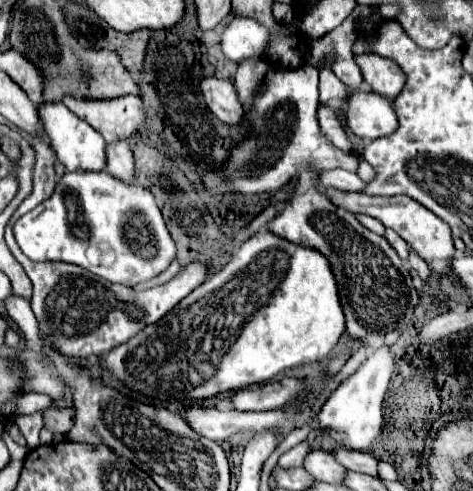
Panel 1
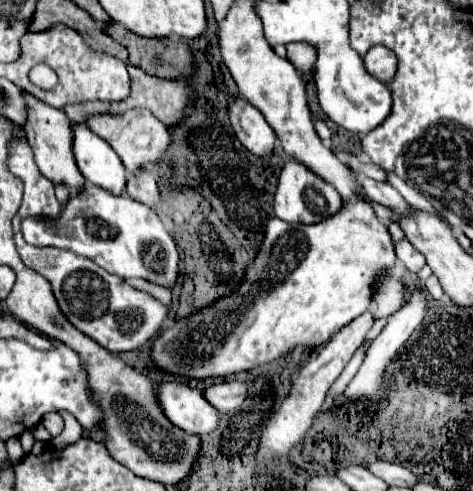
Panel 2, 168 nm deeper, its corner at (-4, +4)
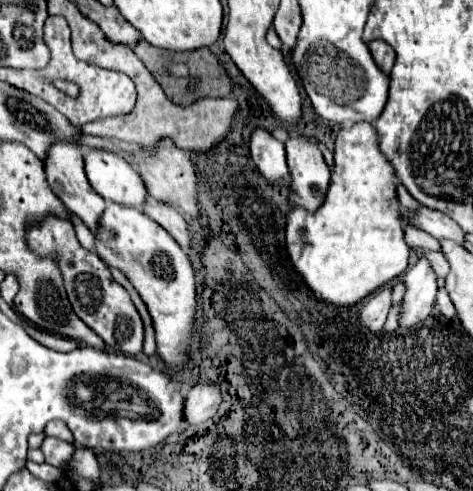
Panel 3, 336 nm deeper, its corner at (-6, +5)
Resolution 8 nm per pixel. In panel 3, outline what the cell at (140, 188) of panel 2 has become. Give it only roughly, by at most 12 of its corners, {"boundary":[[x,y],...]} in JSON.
{"boundary":[[148,198],[144,212],[184,250],[192,236],[182,212]]}

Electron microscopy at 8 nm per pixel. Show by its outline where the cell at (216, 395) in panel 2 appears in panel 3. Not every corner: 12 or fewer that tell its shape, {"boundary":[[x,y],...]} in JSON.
{"boundary":[[196,384],[184,396],[188,426],[210,420],[220,388]]}

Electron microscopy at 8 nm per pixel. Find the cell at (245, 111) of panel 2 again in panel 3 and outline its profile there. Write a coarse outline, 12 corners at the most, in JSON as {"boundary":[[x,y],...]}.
{"boundary":[[268,130],[250,138],[252,160],[268,182],[290,176],[284,144]]}

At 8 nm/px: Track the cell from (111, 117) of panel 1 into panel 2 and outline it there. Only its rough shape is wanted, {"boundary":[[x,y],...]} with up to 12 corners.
{"boundary":[[146,109],[90,115],[128,173],[158,163],[168,127]]}

